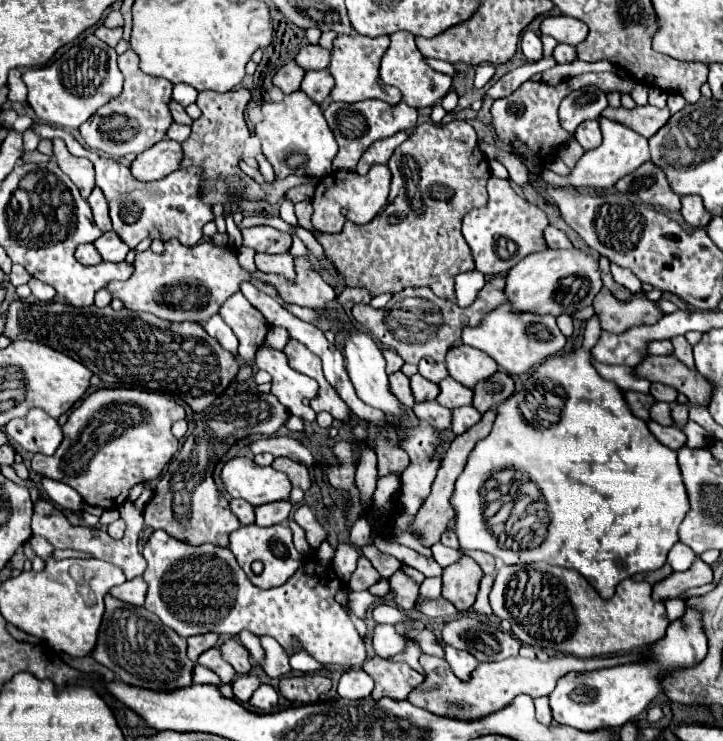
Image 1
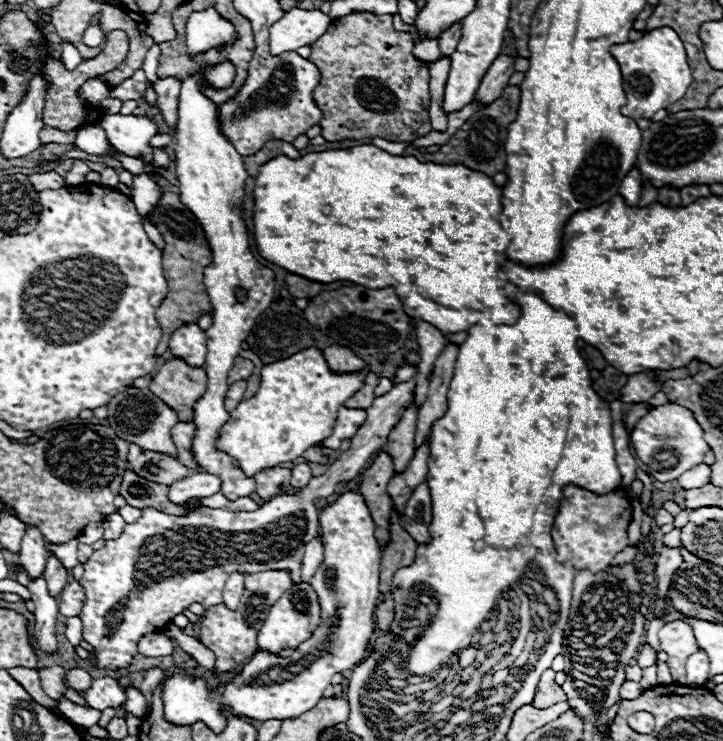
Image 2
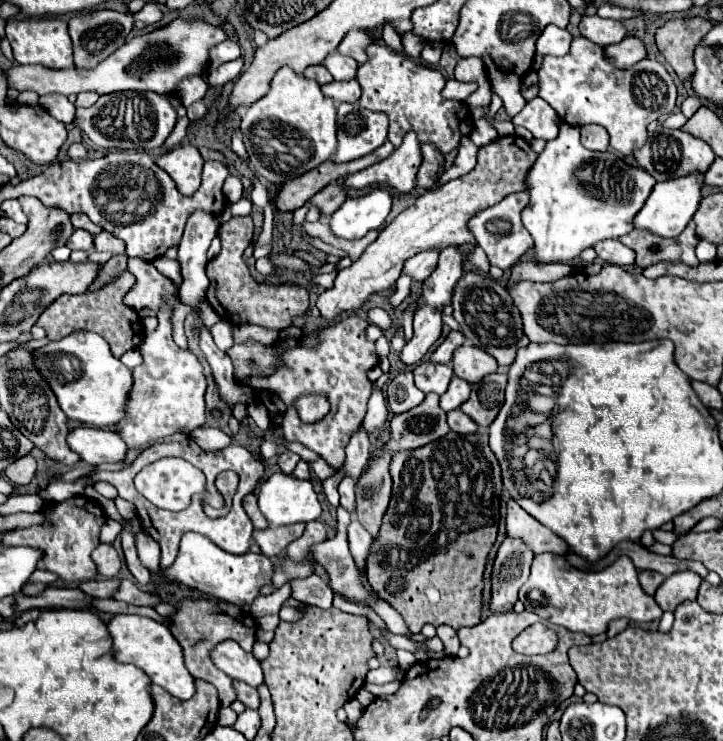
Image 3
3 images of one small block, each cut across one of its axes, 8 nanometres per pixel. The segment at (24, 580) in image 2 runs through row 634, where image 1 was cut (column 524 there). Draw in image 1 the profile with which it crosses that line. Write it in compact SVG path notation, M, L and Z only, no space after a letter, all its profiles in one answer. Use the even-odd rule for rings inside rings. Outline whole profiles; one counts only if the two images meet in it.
M524 32L520 46L522 46L522 54L530 62L536 62L536 60L542 58L542 42L540 42L540 38L534 32Z

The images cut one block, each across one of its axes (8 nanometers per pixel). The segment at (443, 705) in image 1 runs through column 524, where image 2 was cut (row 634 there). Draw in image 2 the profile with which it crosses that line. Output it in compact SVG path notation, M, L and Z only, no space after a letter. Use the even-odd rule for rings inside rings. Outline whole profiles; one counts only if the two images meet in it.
M674 620L658 632L658 638L660 638L660 648L668 654L668 666L674 682L684 682L686 660L688 656L698 652L698 642L694 638L692 628L682 620Z

